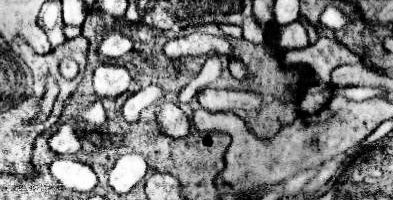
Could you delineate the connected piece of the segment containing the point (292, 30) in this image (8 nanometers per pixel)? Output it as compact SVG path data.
M294 21L294 23L290 23L290 25L280 27L278 43L280 43L280 47L282 47L284 51L308 47L308 35L306 35L304 25L302 25L300 21Z

